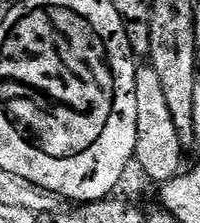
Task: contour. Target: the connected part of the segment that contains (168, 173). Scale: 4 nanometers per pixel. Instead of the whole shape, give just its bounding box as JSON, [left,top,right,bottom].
[134,66,184,186]

